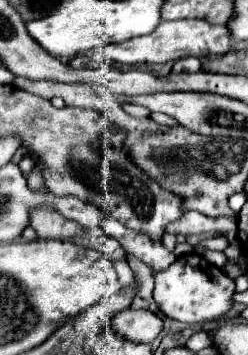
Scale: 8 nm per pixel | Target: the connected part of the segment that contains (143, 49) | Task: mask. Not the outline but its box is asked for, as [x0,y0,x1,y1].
[104,19,232,65]

